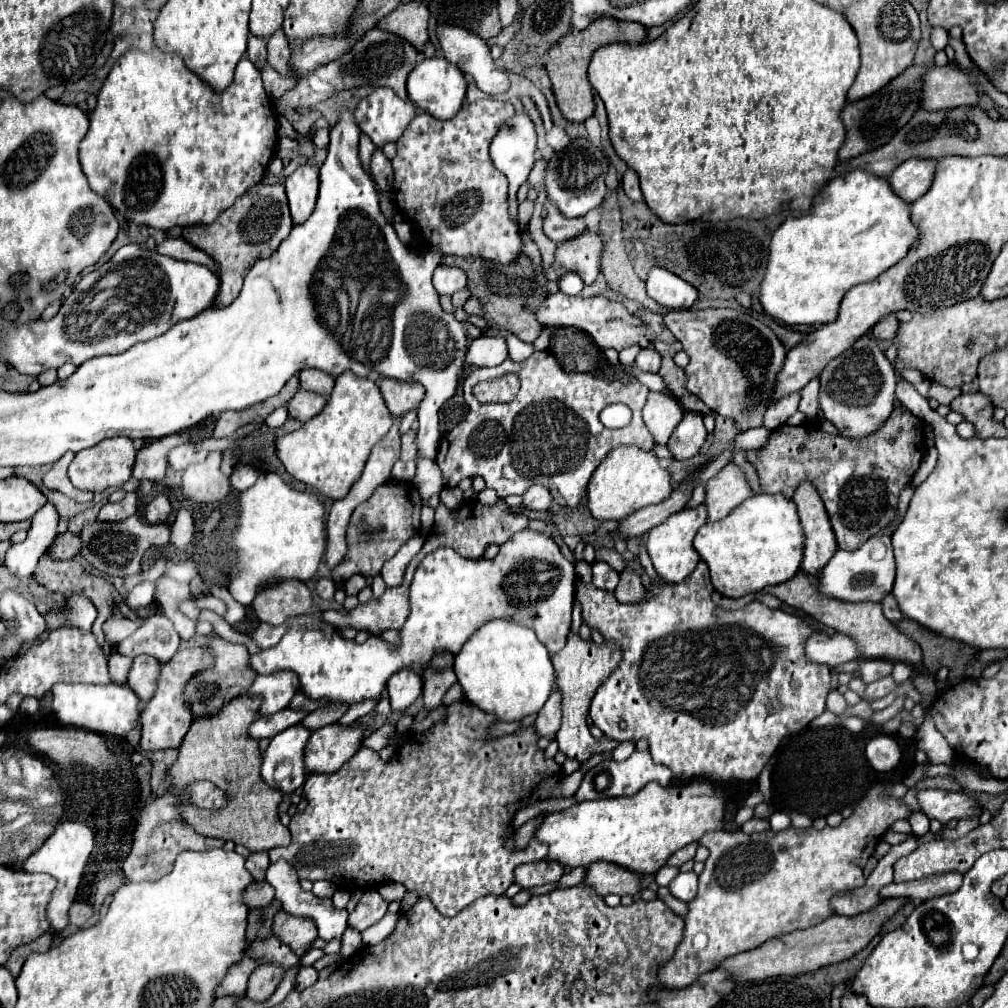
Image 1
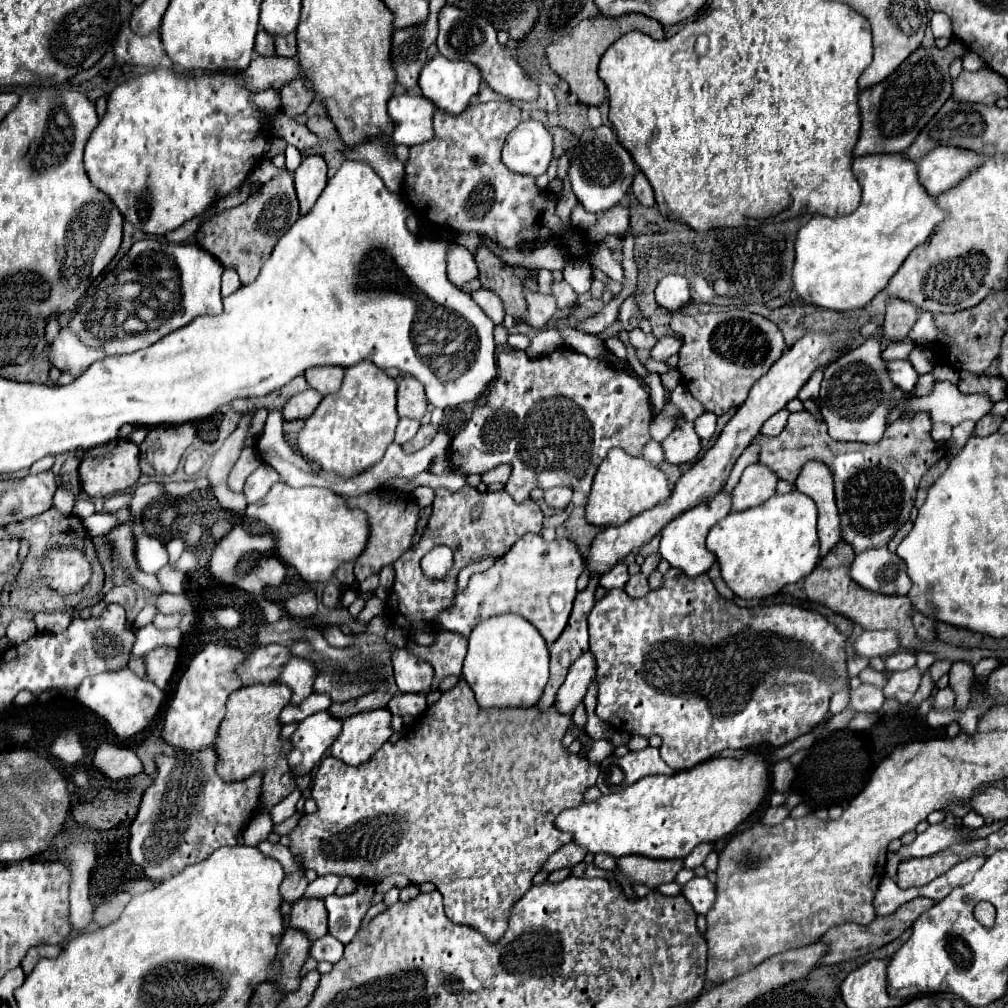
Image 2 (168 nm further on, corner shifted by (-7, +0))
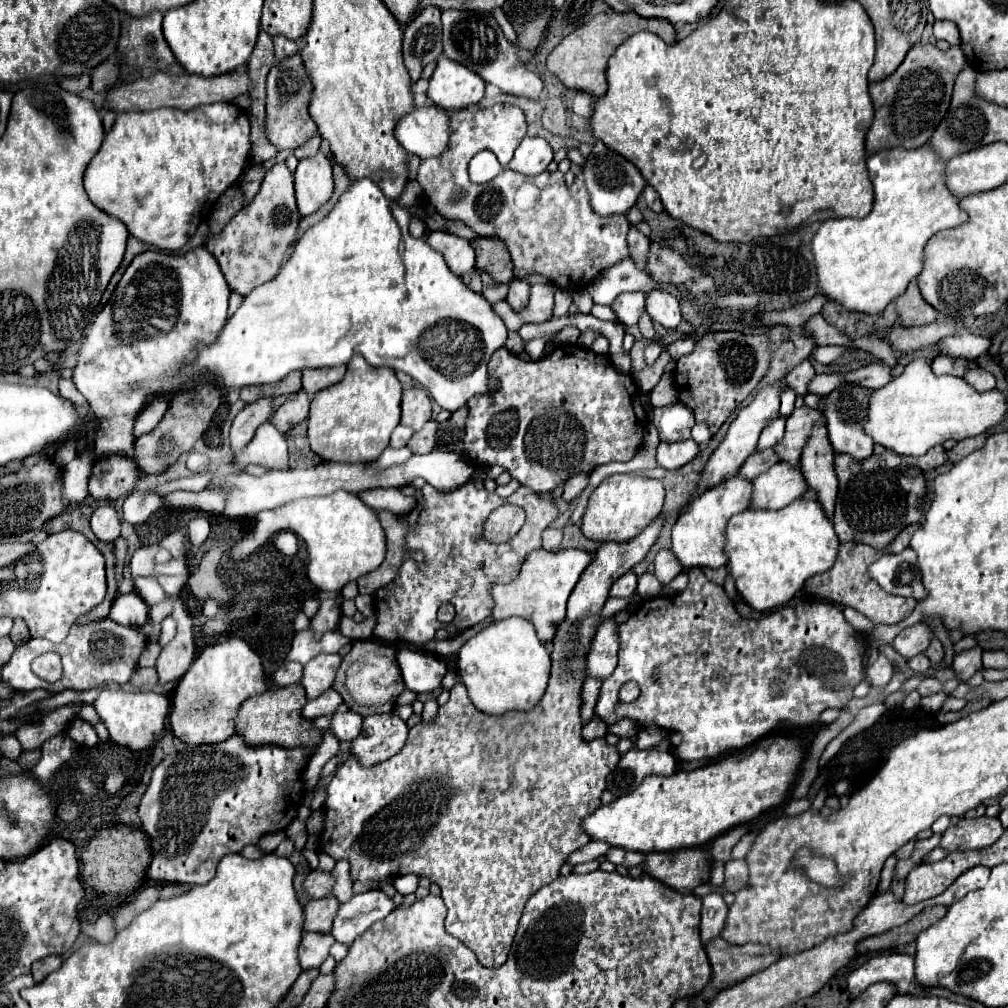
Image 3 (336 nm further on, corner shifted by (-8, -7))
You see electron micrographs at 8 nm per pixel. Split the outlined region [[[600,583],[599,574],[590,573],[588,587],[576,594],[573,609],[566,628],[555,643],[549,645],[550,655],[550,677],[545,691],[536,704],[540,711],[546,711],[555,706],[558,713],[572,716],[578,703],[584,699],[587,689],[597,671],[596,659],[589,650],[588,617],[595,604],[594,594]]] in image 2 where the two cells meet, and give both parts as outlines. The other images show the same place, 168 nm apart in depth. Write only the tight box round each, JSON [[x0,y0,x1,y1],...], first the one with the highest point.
[[536,572,600,711],[553,651,597,716]]

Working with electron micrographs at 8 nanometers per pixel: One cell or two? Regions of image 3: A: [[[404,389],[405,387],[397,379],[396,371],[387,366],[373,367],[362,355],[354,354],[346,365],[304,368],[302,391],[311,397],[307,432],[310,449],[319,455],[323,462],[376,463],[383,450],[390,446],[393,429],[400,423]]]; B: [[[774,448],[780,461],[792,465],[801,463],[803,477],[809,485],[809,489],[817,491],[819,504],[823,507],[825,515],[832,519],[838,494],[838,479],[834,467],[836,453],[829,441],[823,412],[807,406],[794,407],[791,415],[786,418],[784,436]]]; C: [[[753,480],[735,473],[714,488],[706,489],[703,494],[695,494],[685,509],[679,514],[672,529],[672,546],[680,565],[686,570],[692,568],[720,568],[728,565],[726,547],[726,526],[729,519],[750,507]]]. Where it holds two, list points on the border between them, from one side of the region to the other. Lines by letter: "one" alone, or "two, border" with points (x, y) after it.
A: two, border (346, 365), (344, 374), (336, 383), (317, 391), (311, 398)
B: two, border (822, 415), (812, 425), (801, 450), (800, 462)
C: one

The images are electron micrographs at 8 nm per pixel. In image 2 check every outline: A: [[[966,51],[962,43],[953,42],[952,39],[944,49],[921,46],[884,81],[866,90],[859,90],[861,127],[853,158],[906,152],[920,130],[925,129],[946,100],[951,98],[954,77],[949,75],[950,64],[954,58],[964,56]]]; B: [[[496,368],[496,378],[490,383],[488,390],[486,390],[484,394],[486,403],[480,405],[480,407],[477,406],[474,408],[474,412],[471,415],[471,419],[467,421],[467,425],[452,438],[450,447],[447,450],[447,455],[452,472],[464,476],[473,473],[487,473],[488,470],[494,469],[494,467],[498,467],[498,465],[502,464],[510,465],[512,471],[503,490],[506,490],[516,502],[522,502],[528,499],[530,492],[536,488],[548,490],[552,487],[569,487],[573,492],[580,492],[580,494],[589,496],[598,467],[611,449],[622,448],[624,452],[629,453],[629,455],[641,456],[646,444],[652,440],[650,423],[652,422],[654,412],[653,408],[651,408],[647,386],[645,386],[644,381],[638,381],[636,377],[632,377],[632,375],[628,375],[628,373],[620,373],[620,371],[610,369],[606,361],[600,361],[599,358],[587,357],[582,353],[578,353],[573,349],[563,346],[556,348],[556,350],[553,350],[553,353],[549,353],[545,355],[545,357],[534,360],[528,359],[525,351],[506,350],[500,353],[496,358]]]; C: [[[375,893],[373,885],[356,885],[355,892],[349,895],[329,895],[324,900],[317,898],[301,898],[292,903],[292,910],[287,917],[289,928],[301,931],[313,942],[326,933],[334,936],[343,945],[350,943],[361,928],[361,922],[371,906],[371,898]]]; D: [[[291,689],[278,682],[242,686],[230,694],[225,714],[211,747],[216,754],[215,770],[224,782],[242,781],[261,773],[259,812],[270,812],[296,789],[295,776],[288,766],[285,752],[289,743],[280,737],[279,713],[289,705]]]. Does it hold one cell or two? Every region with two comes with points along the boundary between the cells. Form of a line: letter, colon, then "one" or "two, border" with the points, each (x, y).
A: one
B: one
C: two, border (324, 900), (327, 916), (328, 932)
D: one

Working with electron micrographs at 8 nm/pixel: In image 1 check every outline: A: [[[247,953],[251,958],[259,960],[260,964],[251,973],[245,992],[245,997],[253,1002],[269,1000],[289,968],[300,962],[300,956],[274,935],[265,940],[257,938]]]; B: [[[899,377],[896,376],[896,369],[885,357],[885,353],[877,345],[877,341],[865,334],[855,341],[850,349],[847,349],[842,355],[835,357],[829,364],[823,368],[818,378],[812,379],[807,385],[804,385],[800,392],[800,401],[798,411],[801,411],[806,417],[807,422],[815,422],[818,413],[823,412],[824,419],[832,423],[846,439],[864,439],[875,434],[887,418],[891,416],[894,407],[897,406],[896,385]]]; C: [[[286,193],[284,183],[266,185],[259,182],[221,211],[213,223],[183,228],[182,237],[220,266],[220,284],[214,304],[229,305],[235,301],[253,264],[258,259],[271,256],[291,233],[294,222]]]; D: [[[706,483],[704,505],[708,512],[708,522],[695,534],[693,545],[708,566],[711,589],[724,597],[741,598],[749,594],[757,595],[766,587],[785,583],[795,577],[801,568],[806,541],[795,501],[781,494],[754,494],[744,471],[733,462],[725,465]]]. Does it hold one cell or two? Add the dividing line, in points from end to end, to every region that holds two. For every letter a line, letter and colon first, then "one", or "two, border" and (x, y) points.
A: two, border (260, 964), (262, 962), (272, 962), (281, 964), (288, 969)
B: two, border (818, 378), (817, 399), (820, 410)
C: one
D: two, border (753, 493), (723, 518), (708, 522)

